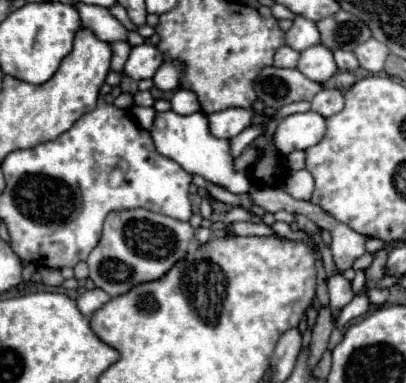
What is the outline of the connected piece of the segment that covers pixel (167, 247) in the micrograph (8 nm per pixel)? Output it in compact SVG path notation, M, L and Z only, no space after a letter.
M144 208L112 212L104 222L104 232L98 246L86 260L90 278L110 296L124 294L136 284L164 276L186 254L192 236L194 228L188 222L180 222Z

